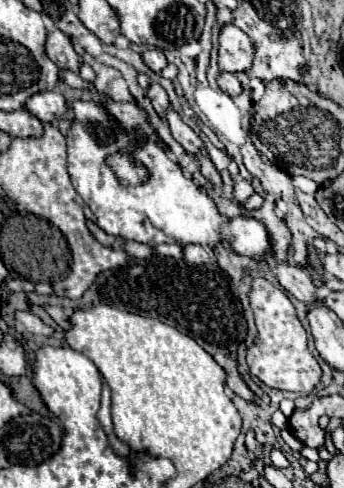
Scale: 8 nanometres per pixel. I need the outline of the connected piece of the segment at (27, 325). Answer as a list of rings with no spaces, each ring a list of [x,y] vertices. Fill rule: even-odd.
[[[16,311],[16,323],[34,335],[54,335],[54,329],[44,325],[36,315],[28,311]]]

